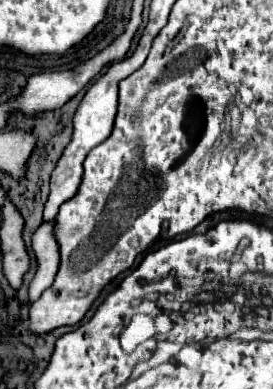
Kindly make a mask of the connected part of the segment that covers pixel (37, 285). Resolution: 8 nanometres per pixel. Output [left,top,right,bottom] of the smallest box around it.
[30,220,58,302]

